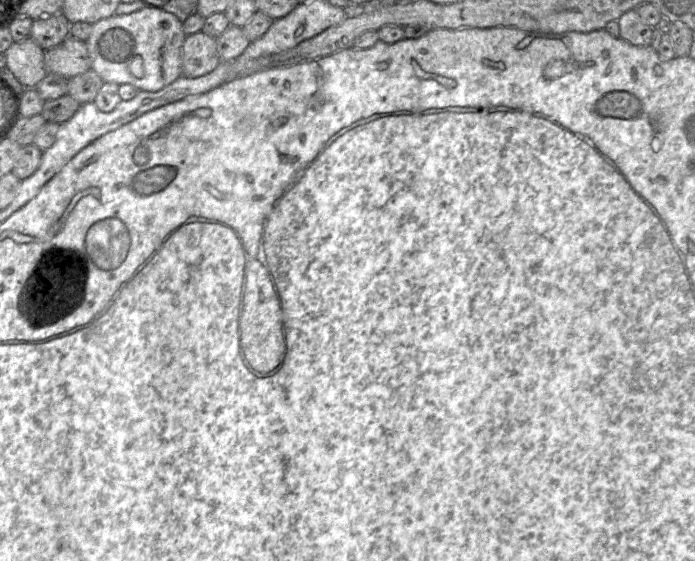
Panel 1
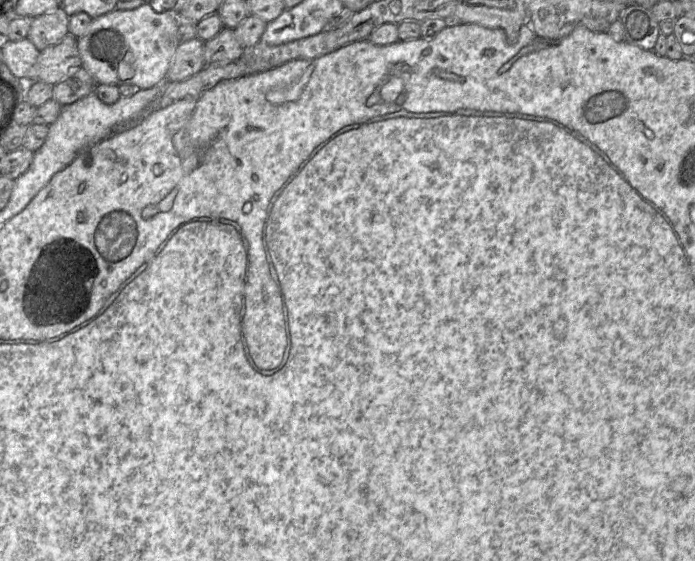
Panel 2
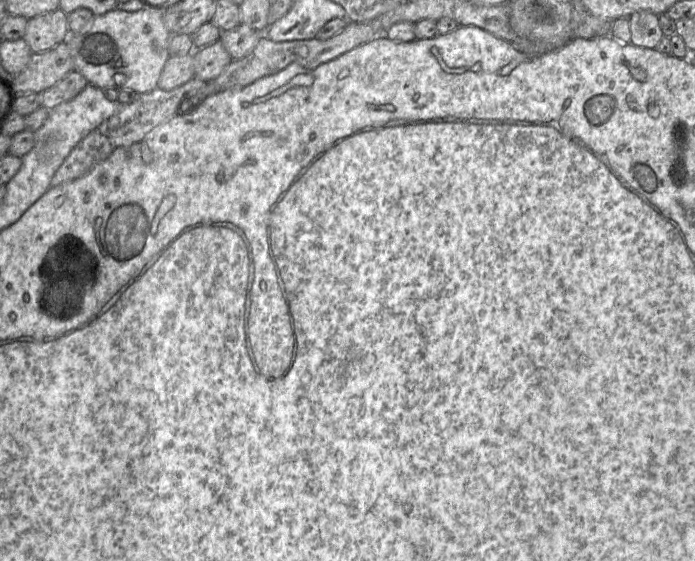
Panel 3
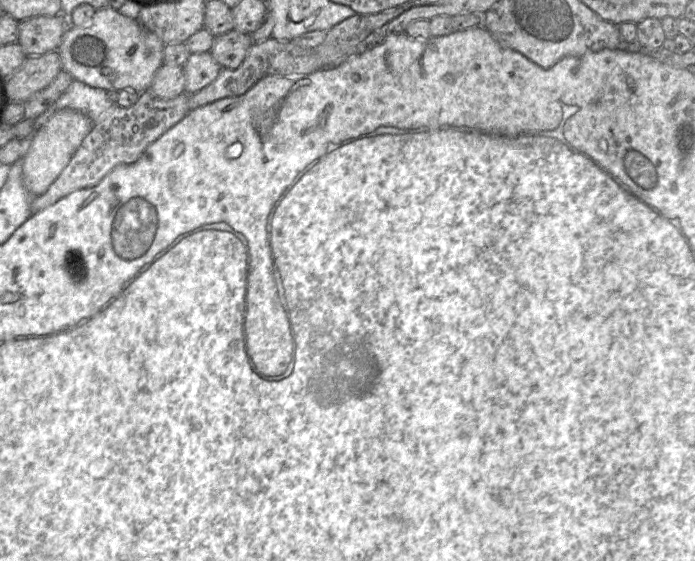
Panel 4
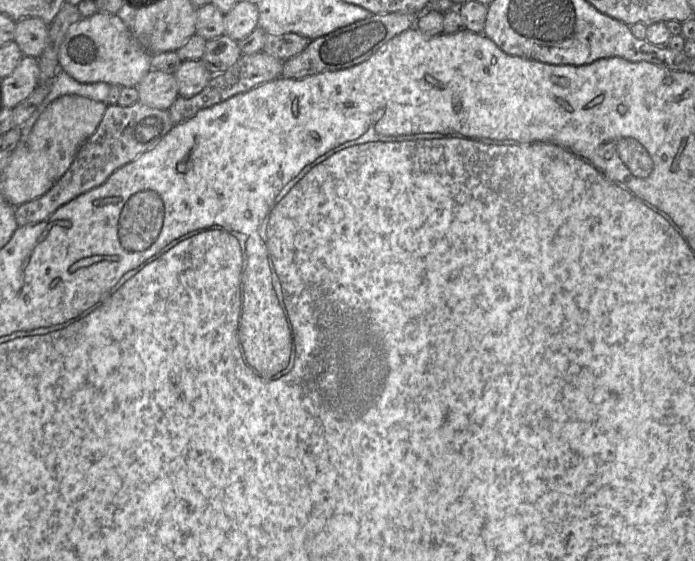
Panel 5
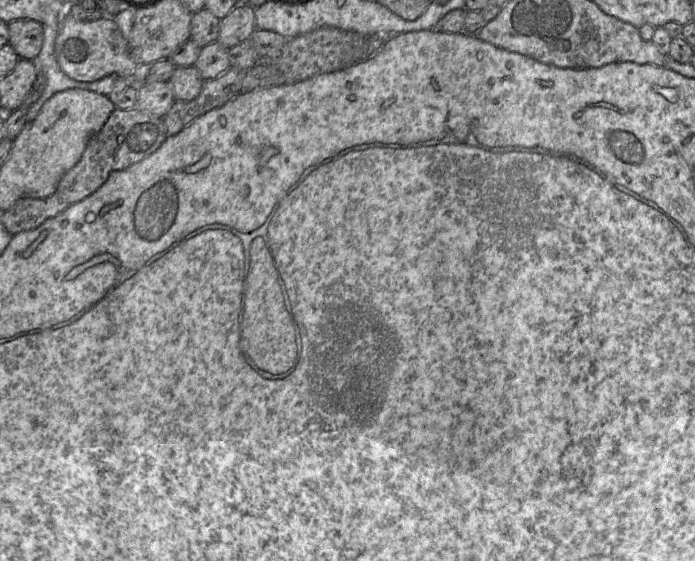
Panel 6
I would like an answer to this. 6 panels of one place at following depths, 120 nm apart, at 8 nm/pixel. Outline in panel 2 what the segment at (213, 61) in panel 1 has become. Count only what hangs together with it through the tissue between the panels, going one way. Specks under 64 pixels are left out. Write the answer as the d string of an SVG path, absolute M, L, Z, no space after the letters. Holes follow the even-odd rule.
M194 38L182 42L176 49L165 82L183 81L200 72L206 65L204 41Z

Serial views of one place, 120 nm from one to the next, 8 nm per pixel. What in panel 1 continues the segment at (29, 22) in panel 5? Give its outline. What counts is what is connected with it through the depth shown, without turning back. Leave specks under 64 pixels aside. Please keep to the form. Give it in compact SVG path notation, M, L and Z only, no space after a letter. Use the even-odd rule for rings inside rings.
M62 13L34 20L30 31L32 38L42 49L49 50L62 43L70 35L71 24Z

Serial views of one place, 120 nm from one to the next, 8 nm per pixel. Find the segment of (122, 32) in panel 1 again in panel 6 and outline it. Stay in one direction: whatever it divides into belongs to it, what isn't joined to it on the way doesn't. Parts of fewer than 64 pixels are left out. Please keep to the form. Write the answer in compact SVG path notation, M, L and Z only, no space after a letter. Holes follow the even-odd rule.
M64 13L55 41L55 54L61 70L80 82L93 82L108 75L118 75L131 78L132 83L132 75L138 66L131 57L128 40L113 17L78 21Z

